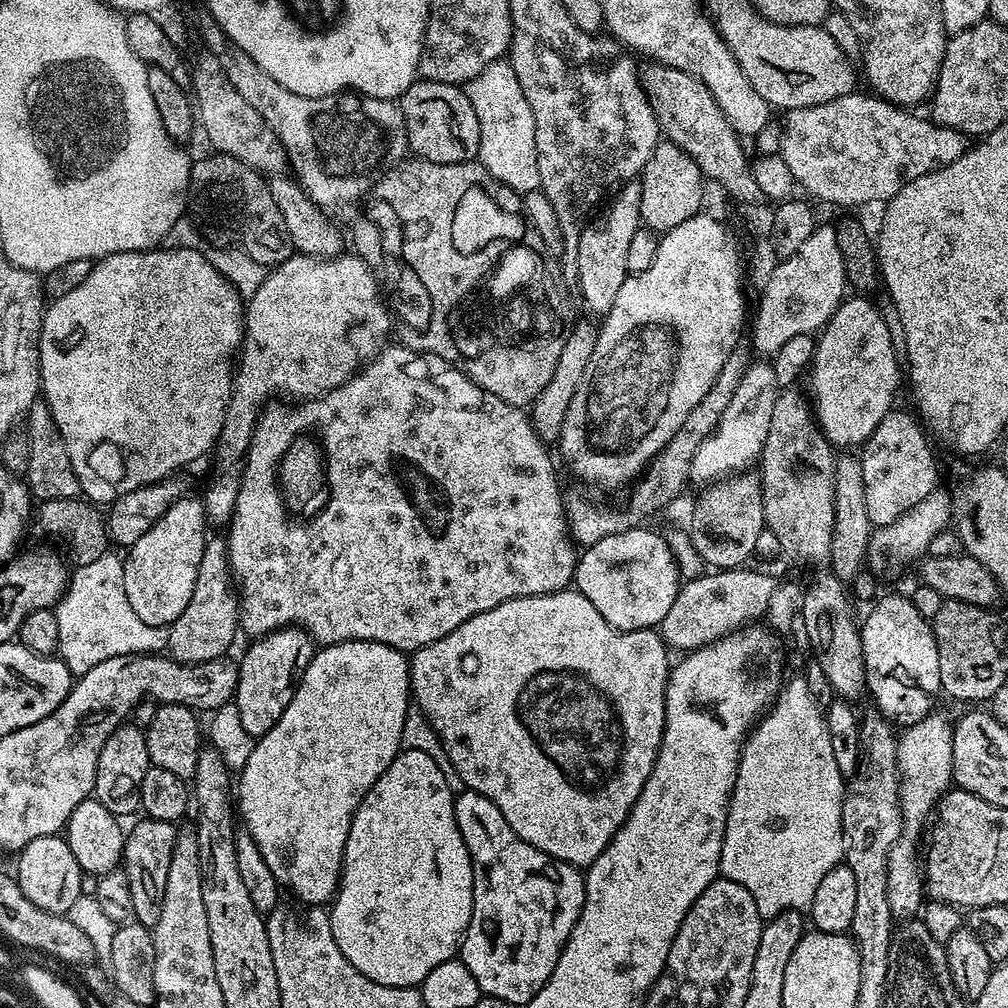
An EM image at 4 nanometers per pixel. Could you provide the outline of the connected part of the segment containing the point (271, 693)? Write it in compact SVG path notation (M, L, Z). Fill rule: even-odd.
M296 628L270 632L249 644L252 645L245 650L244 657L238 660L240 673L234 703L238 706L246 734L259 738L272 729L278 718L282 718L286 706L290 706L290 698L296 692L300 676L313 658L314 644L306 632Z

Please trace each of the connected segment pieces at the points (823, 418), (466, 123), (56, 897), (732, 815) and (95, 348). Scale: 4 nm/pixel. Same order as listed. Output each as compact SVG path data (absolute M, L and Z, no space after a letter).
M852 295L836 307L836 312L819 333L816 355L810 365L818 423L836 446L863 445L878 422L893 411L892 399L900 380L902 384L902 368L896 365L898 348L892 345L892 332L883 314L870 301L863 300L863 295Z
M417 78L398 103L406 122L409 149L417 157L439 164L463 164L479 153L478 114L474 114L474 106L463 87Z
M63 835L43 836L34 838L24 848L20 849L16 860L14 879L16 885L26 894L38 910L46 910L55 916L63 916L74 905L74 900L80 897L81 870L78 858L70 850L67 839Z
M813 711L788 712L785 716L768 714L759 721L758 727L744 741L732 801L728 804L720 876L738 882L738 886L746 886L758 906L758 914L765 921L773 920L779 912L800 914L811 909L818 882L841 863L844 855L842 806L846 778L838 770L838 762L834 762L825 717Z
M163 246L157 247L155 250L145 250L142 252L110 252L106 256L99 257L93 263L90 274L86 274L86 278L82 278L82 282L78 282L78 286L74 286L74 290L70 290L70 294L62 294L62 298L51 301L44 310L44 324L40 327L40 387L42 389L42 399L48 403L50 414L54 418L54 422L58 426L58 430L62 434L62 442L66 442L66 454L70 454L70 462L74 466L74 474L80 483L80 491L92 504L96 506L111 505L113 500L117 500L119 496L130 490L141 488L143 484L153 484L155 480L163 480L171 477L179 470L183 464L192 464L199 458L203 452L208 452L220 438L222 430L222 422L224 415L228 409L230 402L230 394L232 393L232 378L234 375L234 361L238 356L238 349L242 344L242 333L244 331L244 312L242 311L242 297L237 292L235 286L228 280L224 272L219 267L216 268L203 256L204 252L197 249L188 248L172 248L166 249Z

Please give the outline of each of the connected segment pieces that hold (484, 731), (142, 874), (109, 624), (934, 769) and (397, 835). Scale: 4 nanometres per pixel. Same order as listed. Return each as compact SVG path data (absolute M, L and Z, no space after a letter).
M578 591L553 592L550 596L519 596L471 616L462 622L462 626L446 634L446 638L411 653L408 669L410 696L415 707L430 722L467 791L490 798L494 806L502 810L502 818L510 822L512 832L530 846L542 850L555 861L565 860L568 864L587 866L596 861L598 854L602 854L612 836L624 824L633 802L652 772L664 733L664 687L668 684L670 671L668 655L669 649L655 631L617 631L608 625L602 614L598 614L598 610L594 610L590 598Z
M141 818L136 825L126 832L124 842L124 854L122 857L122 871L128 875L128 885L130 886L130 898L134 902L132 911L135 923L153 929L158 922L162 912L162 902L164 891L166 890L166 874L170 874L170 854L174 852L174 842L176 841L177 825L170 821L160 821L149 818Z
M107 554L89 565L80 564L77 569L77 572L71 573L67 589L54 608L58 618L59 651L65 661L73 662L72 660L80 659L81 669L87 670L98 666L98 662L106 662L115 656L160 654L167 649L168 628L150 626L142 622L138 614L134 614L134 606L130 606L130 598L126 598L124 560L121 557Z
M933 710L926 718L903 729L896 746L896 771L900 784L900 813L904 829L900 831L895 846L888 855L888 901L893 917L904 922L921 911L926 900L926 876L922 871L922 860L916 857L916 843L920 840L920 827L924 819L937 811L945 793L953 787L952 778L952 732L953 717Z
M404 748L386 766L386 770L370 786L370 790L362 798L354 818L350 822L350 834L344 847L344 863L340 874L340 882L334 899L330 904L330 919L334 942L338 942L338 950L366 978L378 982L382 986L395 988L414 988L424 983L425 978L434 970L434 966L442 966L442 962L453 959L457 955L464 931L472 917L472 855L466 850L466 842L462 842L462 834L458 830L458 822L454 818L454 794L450 786L446 786L446 778L438 770L438 766L422 750Z

